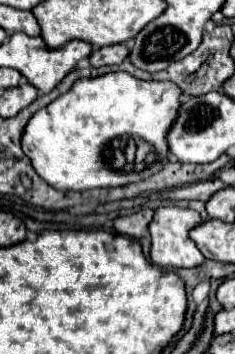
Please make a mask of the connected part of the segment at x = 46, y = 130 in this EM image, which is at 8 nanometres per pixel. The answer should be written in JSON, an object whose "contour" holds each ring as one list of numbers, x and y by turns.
{"contour":[[106,73,94,79,80,79,68,93,40,109,28,121,22,149,30,157,36,173,56,189,86,191,98,187,120,187,158,173,170,161,166,131,178,117,182,89,172,81,142,81,130,73]]}

